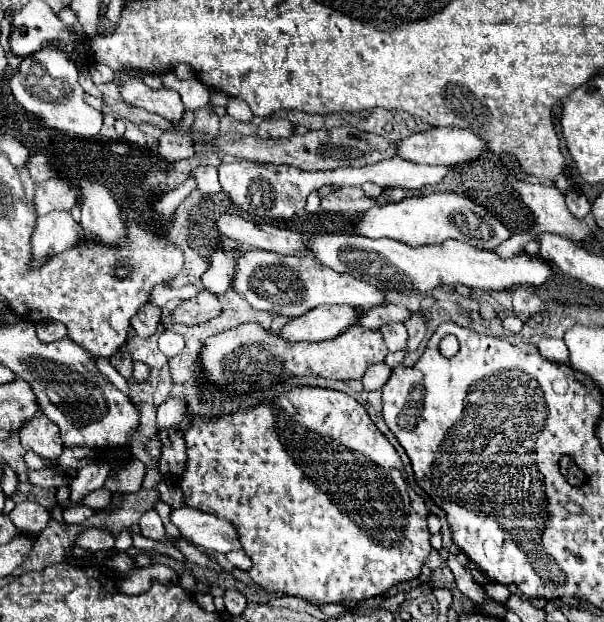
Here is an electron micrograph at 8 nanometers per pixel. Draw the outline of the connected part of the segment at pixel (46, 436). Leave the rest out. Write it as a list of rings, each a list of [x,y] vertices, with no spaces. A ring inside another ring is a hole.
[[[41,410],[21,426],[19,438],[25,450],[31,450],[51,460],[51,466],[57,466],[55,460],[63,452],[63,442],[59,438],[59,426],[51,422]]]

